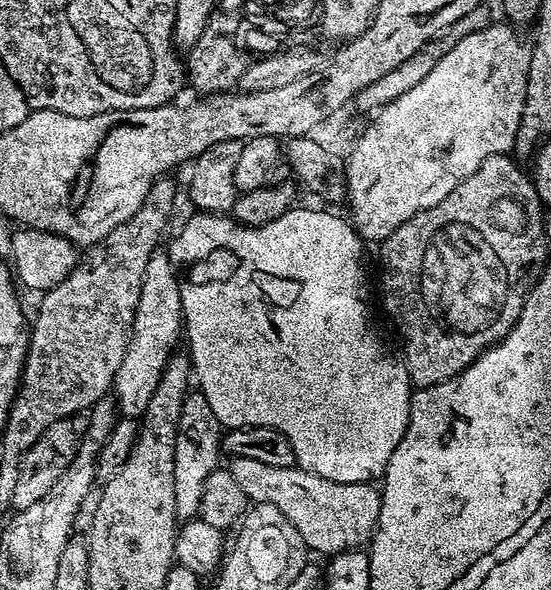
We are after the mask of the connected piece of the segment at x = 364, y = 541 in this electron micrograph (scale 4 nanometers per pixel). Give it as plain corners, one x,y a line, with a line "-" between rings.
233,458
228,470
233,473
235,480
241,485
249,502
276,505
280,509
280,513
283,513
284,517
288,517
288,521
292,521
292,525
296,525
300,537
304,537
306,546
311,552
319,551
323,557
339,555
341,551
365,548
374,538
374,530
378,528
382,497
381,490
371,482
332,481
331,478
320,477
319,474
296,465
288,469
281,469
248,458

